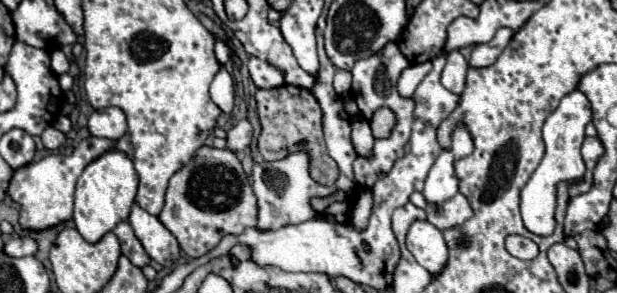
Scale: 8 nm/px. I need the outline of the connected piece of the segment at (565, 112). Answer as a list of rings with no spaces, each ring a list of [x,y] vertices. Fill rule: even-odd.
[[[572,91],[568,93],[556,111],[552,111],[544,123],[542,129],[542,139],[546,145],[546,153],[544,159],[540,161],[540,165],[536,167],[536,171],[532,173],[530,181],[524,185],[524,189],[520,191],[520,213],[522,213],[522,221],[524,227],[534,233],[534,235],[552,235],[554,227],[556,227],[556,187],[560,181],[572,181],[572,179],[580,179],[586,171],[580,147],[584,143],[584,129],[586,125],[592,121],[592,105],[588,101],[588,97],[582,91]]]

